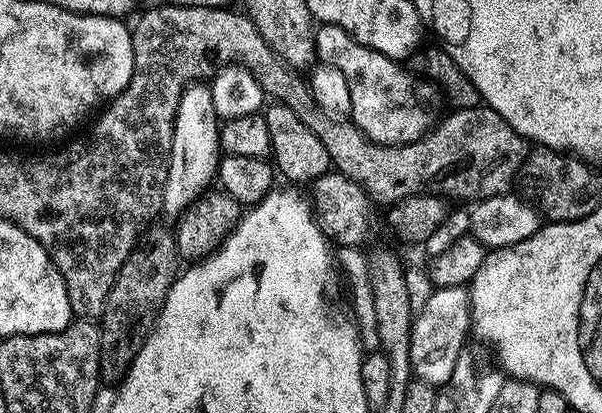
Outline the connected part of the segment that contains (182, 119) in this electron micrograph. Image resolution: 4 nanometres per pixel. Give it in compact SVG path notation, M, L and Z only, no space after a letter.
M202 83L187 85L176 107L168 183L164 183L164 199L162 200L162 213L166 215L168 213L181 215L187 206L211 188L212 182L218 176L220 118L216 107L212 107L212 91L209 84L198 84Z

